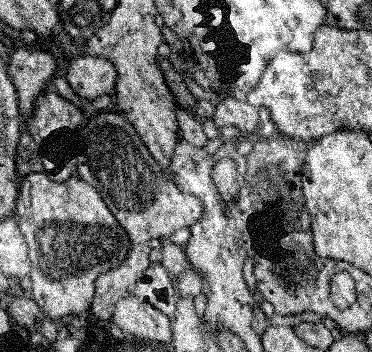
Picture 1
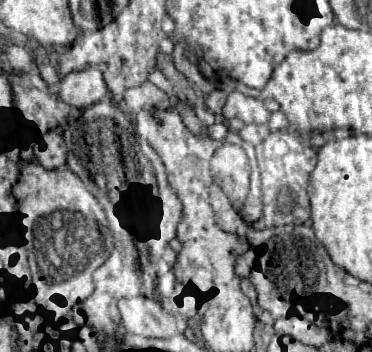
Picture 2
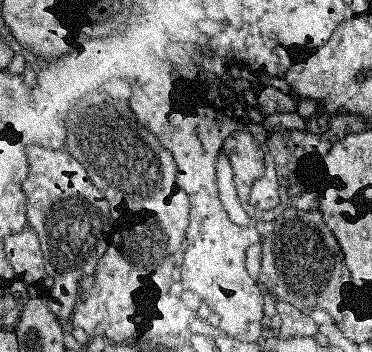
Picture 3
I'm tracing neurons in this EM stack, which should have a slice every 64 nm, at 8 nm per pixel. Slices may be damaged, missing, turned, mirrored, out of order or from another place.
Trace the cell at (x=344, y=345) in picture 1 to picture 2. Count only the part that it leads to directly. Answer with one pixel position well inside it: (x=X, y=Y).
(x=345, y=350)

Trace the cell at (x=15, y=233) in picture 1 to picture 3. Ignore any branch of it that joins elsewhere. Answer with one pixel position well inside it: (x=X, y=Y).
(x=25, y=254)

